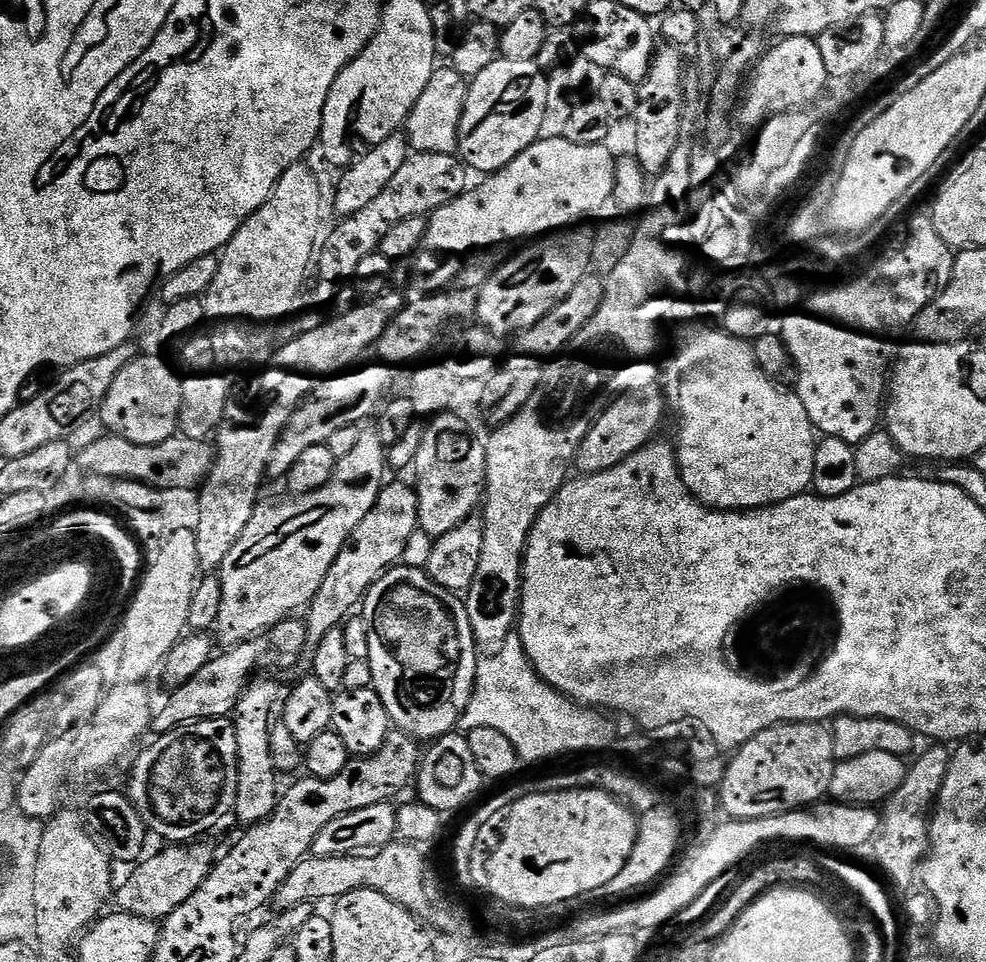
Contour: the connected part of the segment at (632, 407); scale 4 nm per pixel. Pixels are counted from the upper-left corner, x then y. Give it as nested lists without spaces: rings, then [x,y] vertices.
[[[641,390],[613,399],[612,403],[608,405],[608,409],[598,418],[598,422],[592,428],[590,434],[582,442],[582,446],[576,455],[575,467],[580,468],[581,473],[591,474],[610,470],[657,439],[656,431],[659,430],[660,423],[664,420],[664,396],[660,392],[652,391]]]

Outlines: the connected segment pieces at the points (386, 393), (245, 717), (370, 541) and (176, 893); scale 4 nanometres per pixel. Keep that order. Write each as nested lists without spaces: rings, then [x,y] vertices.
[[[383,362],[375,363],[365,363],[355,370],[345,370],[325,379],[315,389],[314,395],[301,404],[288,423],[288,429],[280,436],[268,467],[269,477],[287,477],[290,466],[298,462],[298,457],[306,450],[319,444],[328,444],[338,430],[356,424],[363,425],[364,420],[370,419],[376,411],[377,415],[385,407],[386,401],[393,395],[392,387],[395,386],[396,380],[392,377],[393,369],[389,365]]]
[[[253,679],[236,704],[234,723],[236,726],[236,737],[238,738],[238,798],[234,809],[235,819],[248,820],[247,822],[266,820],[276,811],[276,807],[280,802],[282,795],[282,787],[280,788],[281,777],[274,766],[274,754],[270,750],[270,734],[274,723],[272,711],[275,708],[277,711],[281,700],[282,692],[280,696],[280,684],[278,681]]]
[[[385,483],[378,502],[356,528],[334,566],[330,566],[330,574],[326,574],[322,586],[314,594],[306,612],[309,645],[319,646],[325,643],[333,635],[331,632],[336,627],[339,629],[355,613],[352,611],[363,605],[369,590],[375,588],[390,569],[403,561],[400,559],[403,558],[412,535],[419,528],[420,498],[417,489],[408,484]]]
[[[180,842],[175,846],[164,846],[157,856],[141,859],[129,871],[133,872],[125,878],[124,885],[115,889],[115,907],[147,920],[163,921],[175,908],[182,906],[182,902],[186,902],[186,898],[190,898],[190,894],[194,894],[210,874],[214,863],[212,848],[200,843]]]

